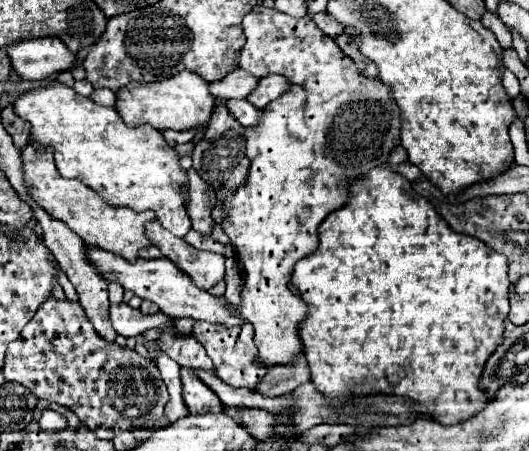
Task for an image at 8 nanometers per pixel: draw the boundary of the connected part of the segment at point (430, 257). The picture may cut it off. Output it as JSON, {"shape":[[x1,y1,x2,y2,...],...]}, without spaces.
{"shape":[[373,167,367,175,361,175,349,181,347,185,349,201,337,211,327,215,327,219,321,223,321,243,317,251,301,259,295,265,295,271,291,277,291,283,299,289,301,299,307,303,307,309,309,309,305,321,301,321,299,325,299,337,303,341,303,351,311,367,311,381,327,397,331,405,341,405,343,401,355,395,367,395,367,393,403,395,417,401,415,411,433,415,443,425,453,425,453,423,465,421,467,417,473,417,487,403,487,397,483,391,479,391,477,381,481,377,485,361,491,357,491,353,503,339,503,321,509,313,507,293,511,287,507,279,507,257,489,249,483,241,477,241,469,235,461,235,453,231,447,225,447,221,441,215,437,215,433,205,409,187,413,185,403,175,387,167]]}

